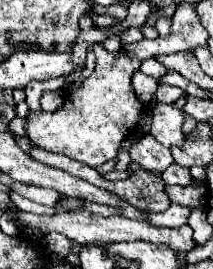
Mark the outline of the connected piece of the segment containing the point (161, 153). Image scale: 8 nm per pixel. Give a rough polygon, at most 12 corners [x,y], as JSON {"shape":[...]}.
{"shape":[[151,135],[129,149],[131,161],[153,173],[173,163],[167,147]]}

